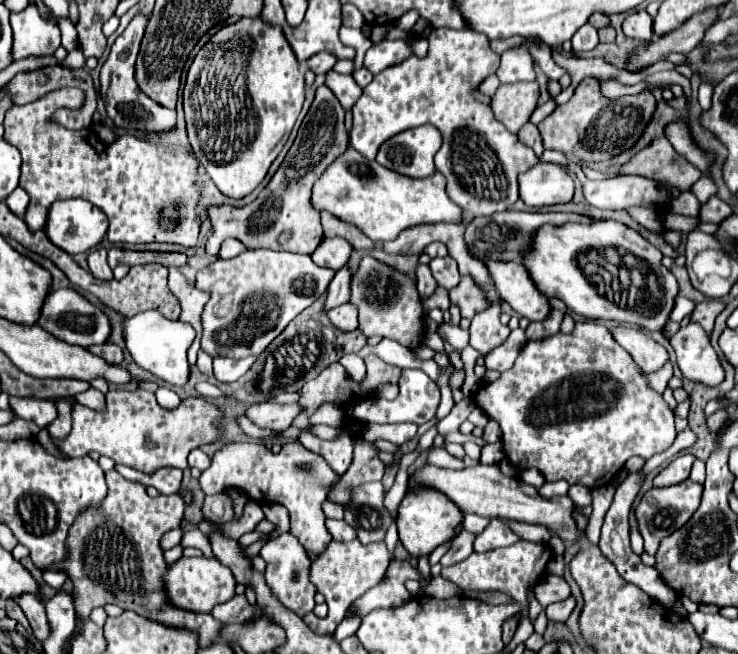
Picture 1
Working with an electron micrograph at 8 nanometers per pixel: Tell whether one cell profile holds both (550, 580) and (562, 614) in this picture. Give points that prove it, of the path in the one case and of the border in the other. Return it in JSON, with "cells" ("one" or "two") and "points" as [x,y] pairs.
{"cells":"two","points":[[544,608],[547,608],[549,605],[551,605],[551,603],[556,603],[565,600],[567,599],[567,597],[569,597],[569,595],[572,595]]}

